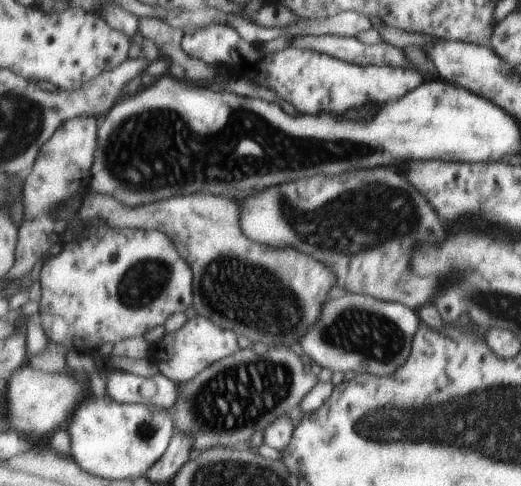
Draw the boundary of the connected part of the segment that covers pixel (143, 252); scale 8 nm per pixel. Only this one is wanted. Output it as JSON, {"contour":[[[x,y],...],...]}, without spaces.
{"contour":[[[98,225],[96,231],[86,236],[81,235],[73,241],[65,244],[64,251],[57,256],[51,257],[45,261],[41,269],[41,281],[43,282],[43,298],[41,303],[41,316],[44,321],[46,333],[56,343],[60,343],[68,350],[77,350],[85,353],[94,354],[105,343],[120,343],[130,338],[144,337],[148,331],[154,327],[166,325],[166,321],[174,314],[188,313],[188,309],[194,306],[194,271],[190,263],[180,255],[179,249],[174,247],[174,241],[163,231],[146,230],[128,227],[112,227],[107,225]]]}

